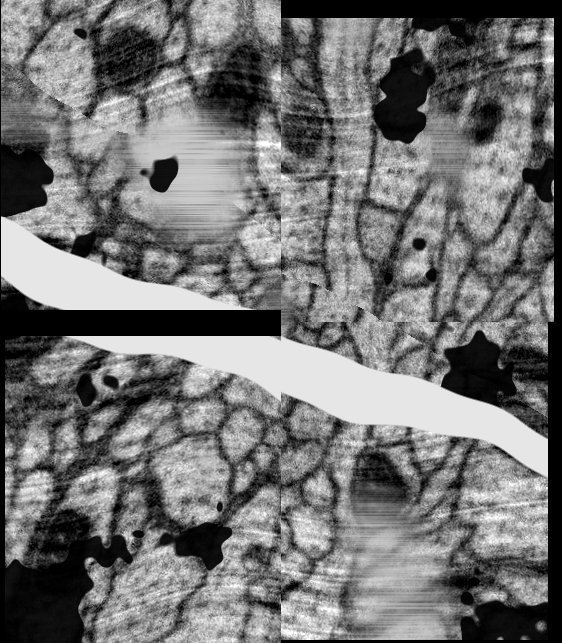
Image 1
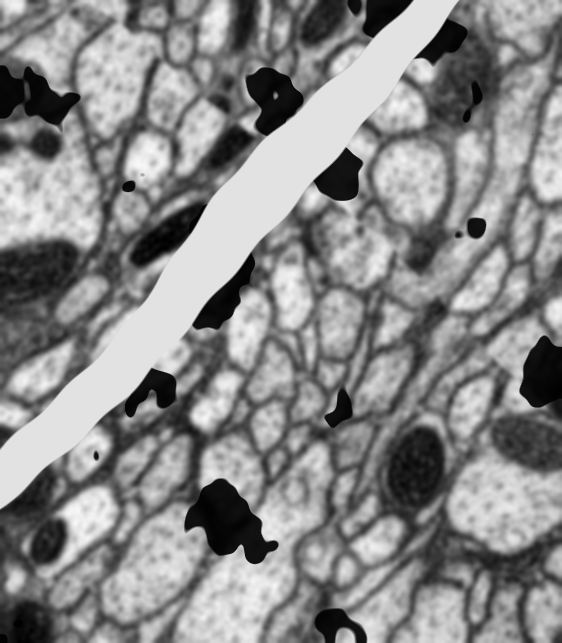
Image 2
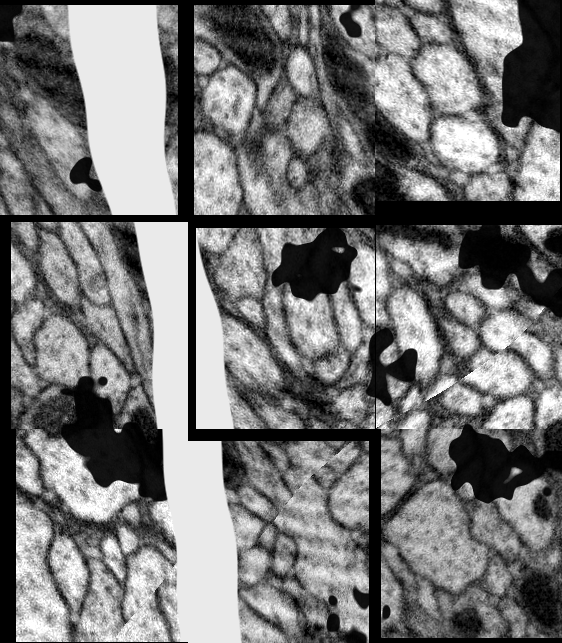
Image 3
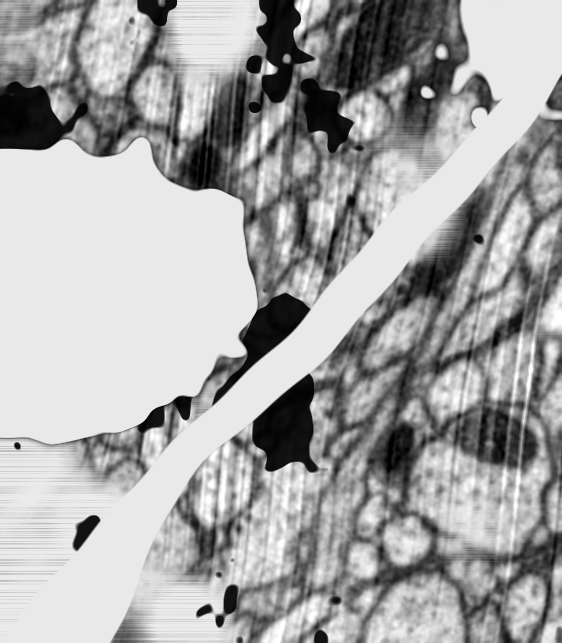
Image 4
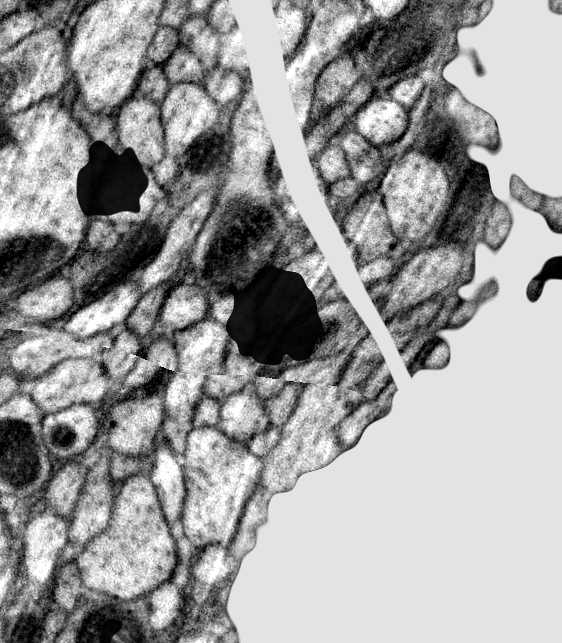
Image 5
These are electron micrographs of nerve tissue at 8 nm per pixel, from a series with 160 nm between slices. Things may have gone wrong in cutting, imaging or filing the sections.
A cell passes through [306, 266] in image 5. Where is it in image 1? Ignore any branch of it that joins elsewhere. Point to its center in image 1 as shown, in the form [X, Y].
[336, 306]

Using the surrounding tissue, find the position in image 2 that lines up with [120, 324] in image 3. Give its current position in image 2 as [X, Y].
[473, 351]

